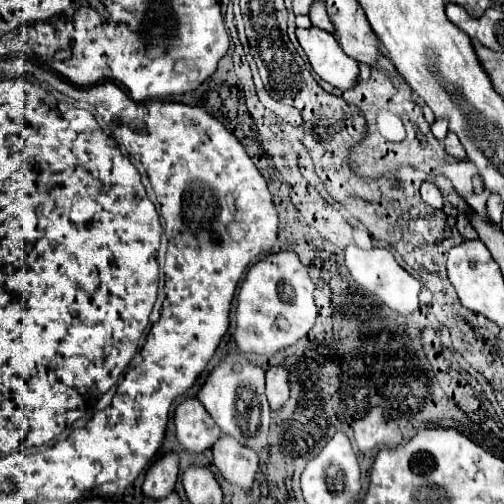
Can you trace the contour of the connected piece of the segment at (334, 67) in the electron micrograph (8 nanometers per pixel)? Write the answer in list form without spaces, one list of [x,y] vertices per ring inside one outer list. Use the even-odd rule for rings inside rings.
[[[317,27],[297,29],[297,39],[309,57],[313,71],[323,81],[341,91],[347,91],[357,83],[357,61],[345,55],[345,51],[331,33],[321,31]]]

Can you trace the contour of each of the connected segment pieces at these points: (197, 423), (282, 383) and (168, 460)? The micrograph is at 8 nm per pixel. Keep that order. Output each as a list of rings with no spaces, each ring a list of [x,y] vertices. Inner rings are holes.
[[[189,397],[175,409],[177,439],[189,453],[203,453],[221,435],[217,423],[201,407],[197,397]]]
[[[271,365],[267,369],[267,397],[273,411],[289,399],[289,371],[283,365]]]
[[[165,453],[159,457],[151,467],[147,469],[145,481],[143,481],[143,495],[153,499],[163,499],[175,489],[179,471],[179,457],[177,453]]]

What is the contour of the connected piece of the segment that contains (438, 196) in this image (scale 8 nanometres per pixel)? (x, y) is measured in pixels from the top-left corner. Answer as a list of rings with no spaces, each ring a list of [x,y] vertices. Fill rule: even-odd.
[[[425,181],[425,183],[421,185],[421,197],[423,197],[423,201],[425,201],[427,205],[431,205],[431,207],[435,207],[435,209],[441,209],[441,207],[443,207],[443,193],[441,193],[439,187],[437,187],[435,183],[431,183],[431,181]]]

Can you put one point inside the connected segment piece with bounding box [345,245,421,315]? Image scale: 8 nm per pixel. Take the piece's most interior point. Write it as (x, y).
(376, 269)

